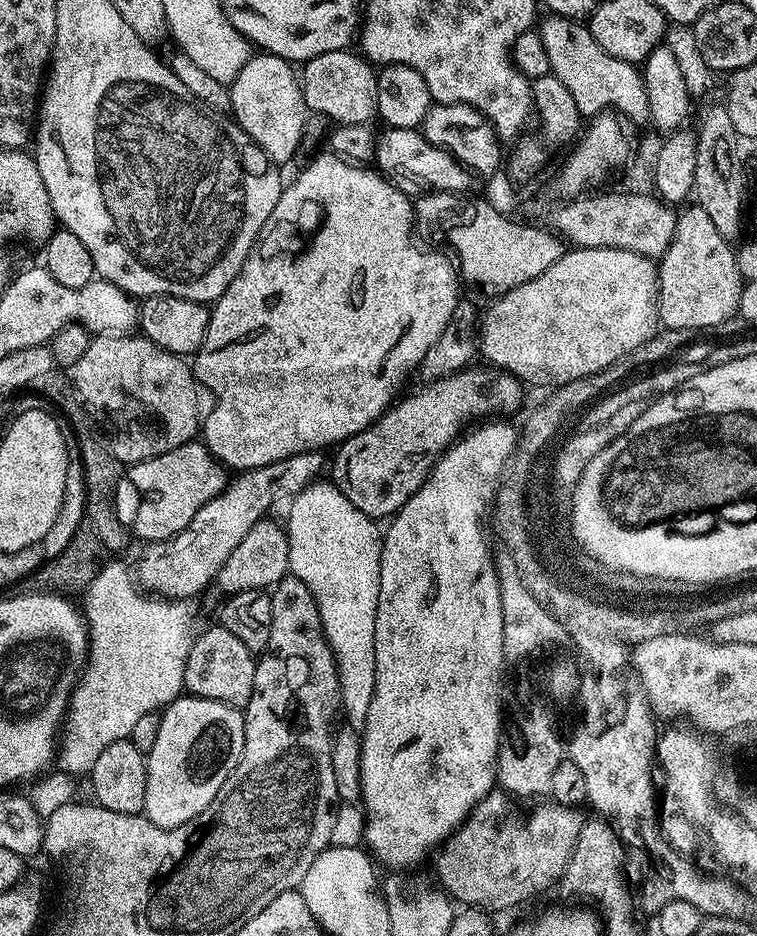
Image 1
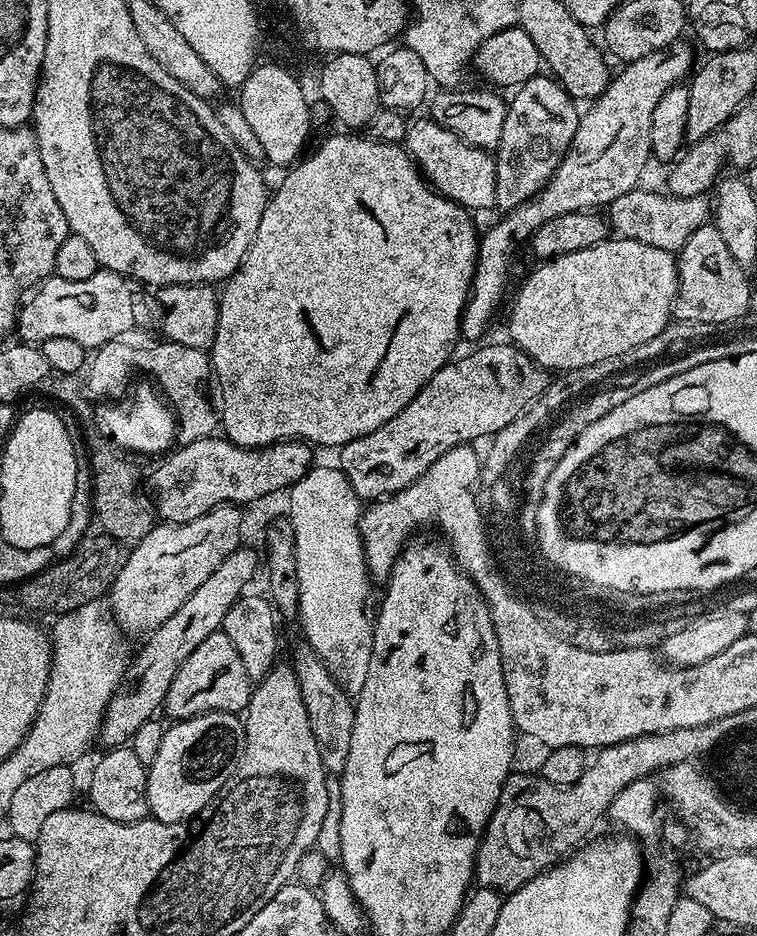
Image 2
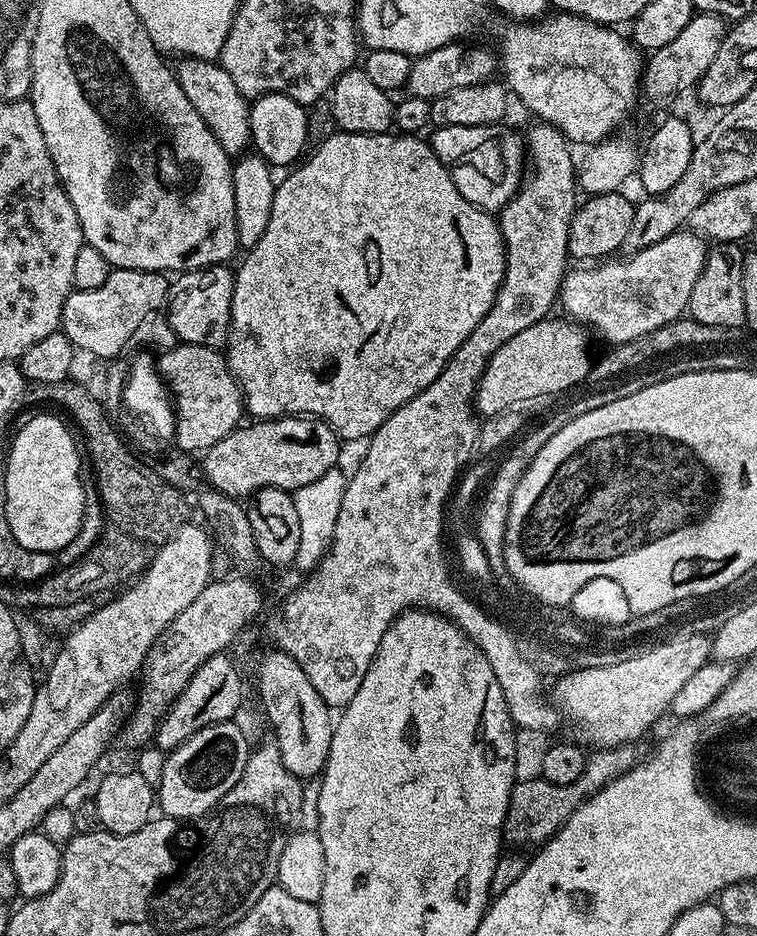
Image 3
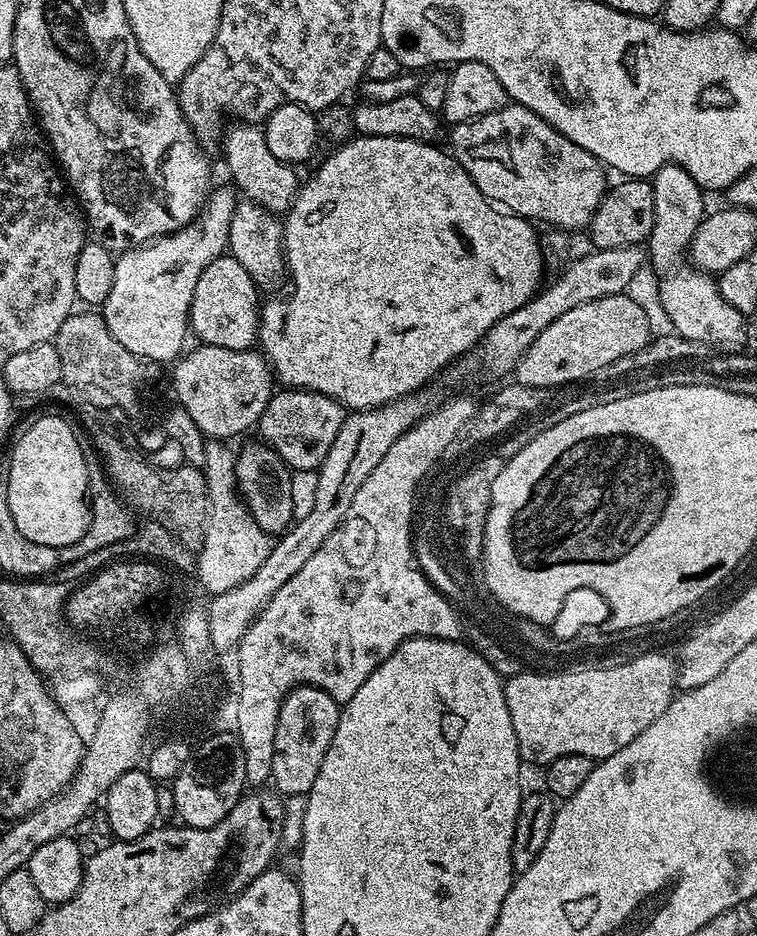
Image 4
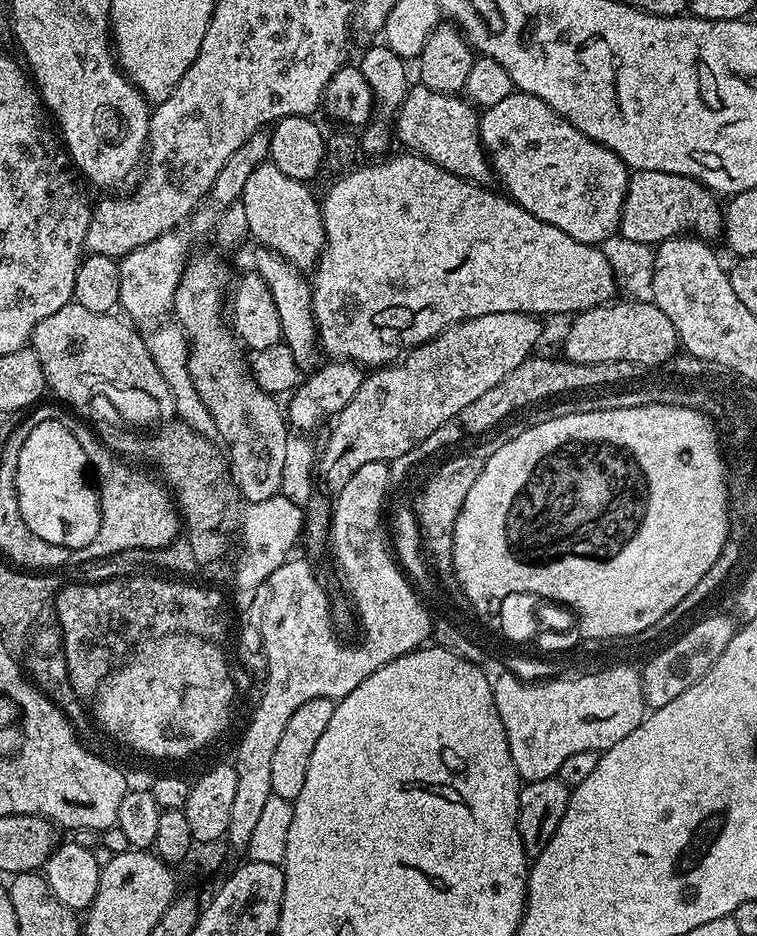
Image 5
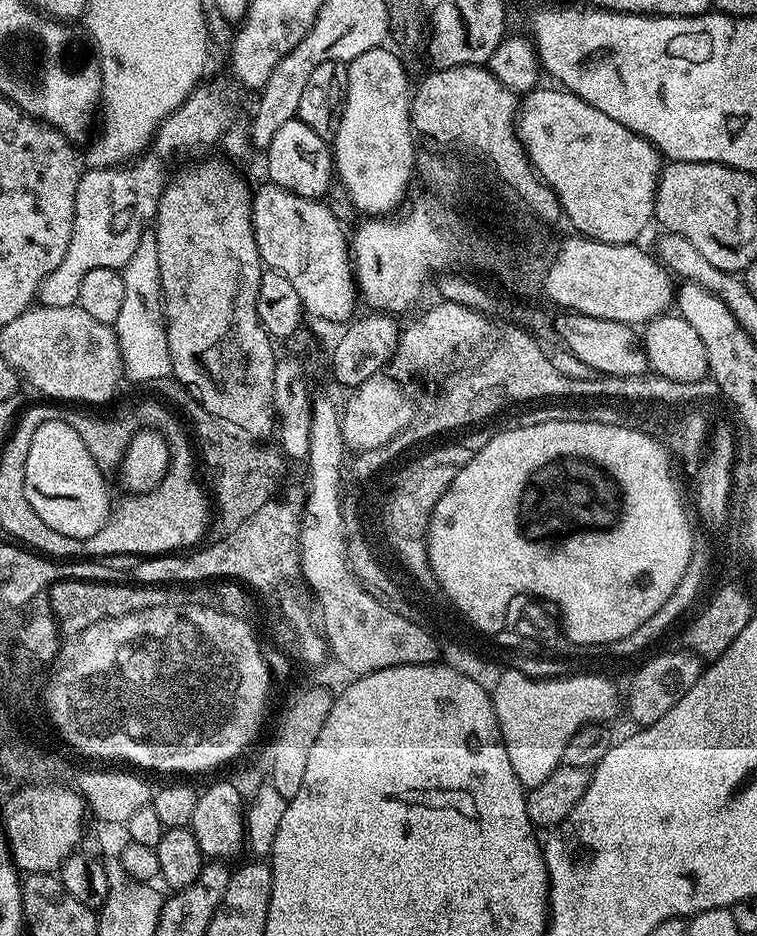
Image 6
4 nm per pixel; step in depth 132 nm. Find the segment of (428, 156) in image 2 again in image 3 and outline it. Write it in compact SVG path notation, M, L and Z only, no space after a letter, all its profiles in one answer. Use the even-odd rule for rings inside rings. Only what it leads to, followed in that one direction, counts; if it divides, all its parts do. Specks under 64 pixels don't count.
M507 123L487 124L486 126L446 126L439 125L436 133L430 136L430 143L434 154L448 168L454 186L458 186L458 194L466 198L476 208L483 208L489 214L499 213L510 201L515 198L522 187L526 175L526 140L512 128L507 128Z

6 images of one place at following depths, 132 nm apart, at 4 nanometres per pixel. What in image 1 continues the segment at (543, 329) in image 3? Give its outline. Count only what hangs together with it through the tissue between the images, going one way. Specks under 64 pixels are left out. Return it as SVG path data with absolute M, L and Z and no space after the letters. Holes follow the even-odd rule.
M468 366L453 376L427 383L421 387L421 392L416 392L405 400L397 399L370 427L354 434L335 449L336 461L333 464L331 461L330 464L331 483L335 484L338 490L342 490L342 494L346 494L346 498L350 498L350 502L354 502L358 510L362 510L362 514L373 518L395 516L400 507L424 485L425 478L432 473L437 460L461 435L465 427L463 424L470 416L478 416L494 408L519 406L521 381L510 373L501 372L491 366L474 367Z

